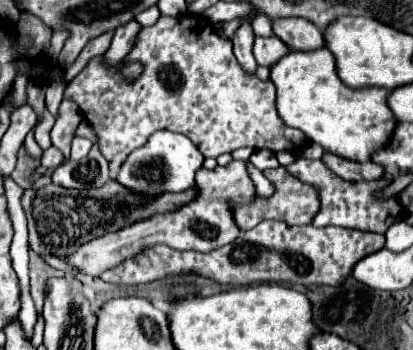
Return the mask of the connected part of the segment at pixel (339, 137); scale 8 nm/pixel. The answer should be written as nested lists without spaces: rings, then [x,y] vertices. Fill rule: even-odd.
[[[325,49],[289,51],[269,67],[269,79],[275,85],[275,107],[287,127],[305,133],[329,153],[351,161],[369,161],[375,149],[389,143],[397,125],[387,107],[387,89],[351,89],[335,73],[335,59]]]

